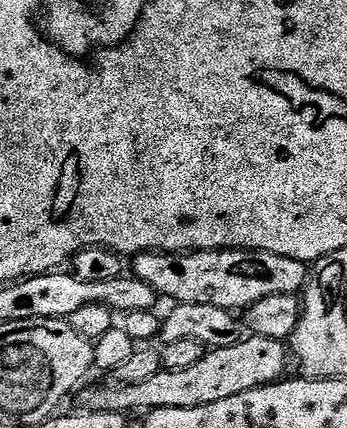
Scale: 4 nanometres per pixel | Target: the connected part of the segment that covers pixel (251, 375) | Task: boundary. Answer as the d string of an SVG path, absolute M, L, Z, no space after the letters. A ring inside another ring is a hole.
M254 334L230 346L210 349L203 360L191 364L191 368L163 368L142 382L112 384L101 386L98 390L82 389L80 394L85 401L82 403L90 410L148 412L159 408L199 408L203 404L215 404L215 400L227 400L227 396L239 396L239 392L251 392L260 386L282 381L289 362L291 366L291 354L285 342Z

